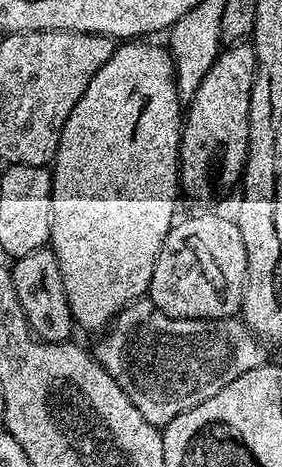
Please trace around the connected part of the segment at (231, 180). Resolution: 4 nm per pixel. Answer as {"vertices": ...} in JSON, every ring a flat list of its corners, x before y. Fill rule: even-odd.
{"vertices":[[231,43,220,52,209,67,209,75,201,79,197,91,185,109,183,136,179,139,179,183,184,194,191,197,211,197,218,189,231,189,240,184,243,166,247,164,249,147,249,107,255,82,255,46,251,43]]}

